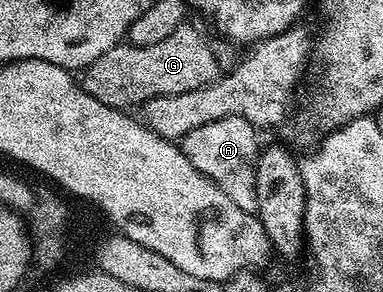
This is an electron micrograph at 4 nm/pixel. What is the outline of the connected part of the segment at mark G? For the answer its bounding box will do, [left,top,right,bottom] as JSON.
[82,21,221,109]

